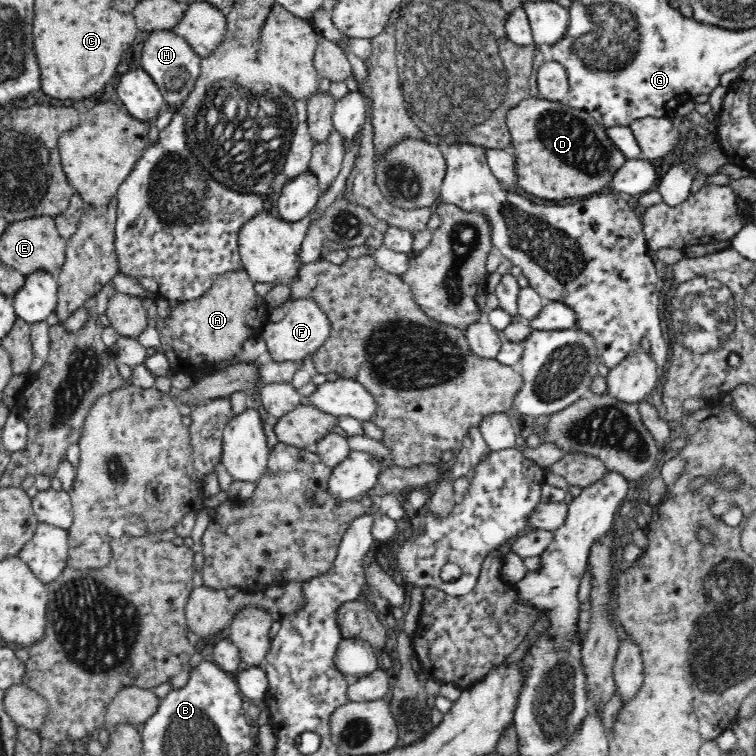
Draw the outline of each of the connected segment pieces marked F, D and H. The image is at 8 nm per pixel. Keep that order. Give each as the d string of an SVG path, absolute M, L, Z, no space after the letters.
M294 299L285 307L285 317L278 322L266 322L260 334L267 346L267 354L272 362L293 362L298 364L310 357L326 340L330 323L326 315L313 300Z
M528 97L509 108L505 114L505 123L510 131L510 147L513 151L517 186L540 198L562 200L601 194L601 191L607 188L610 177L626 160L615 144L610 142L605 133L606 127L596 122L587 112L569 107L567 104Z
M158 29L150 31L141 44L141 67L160 88L165 102L181 104L194 91L195 83L200 77L201 56L192 47L171 30Z

